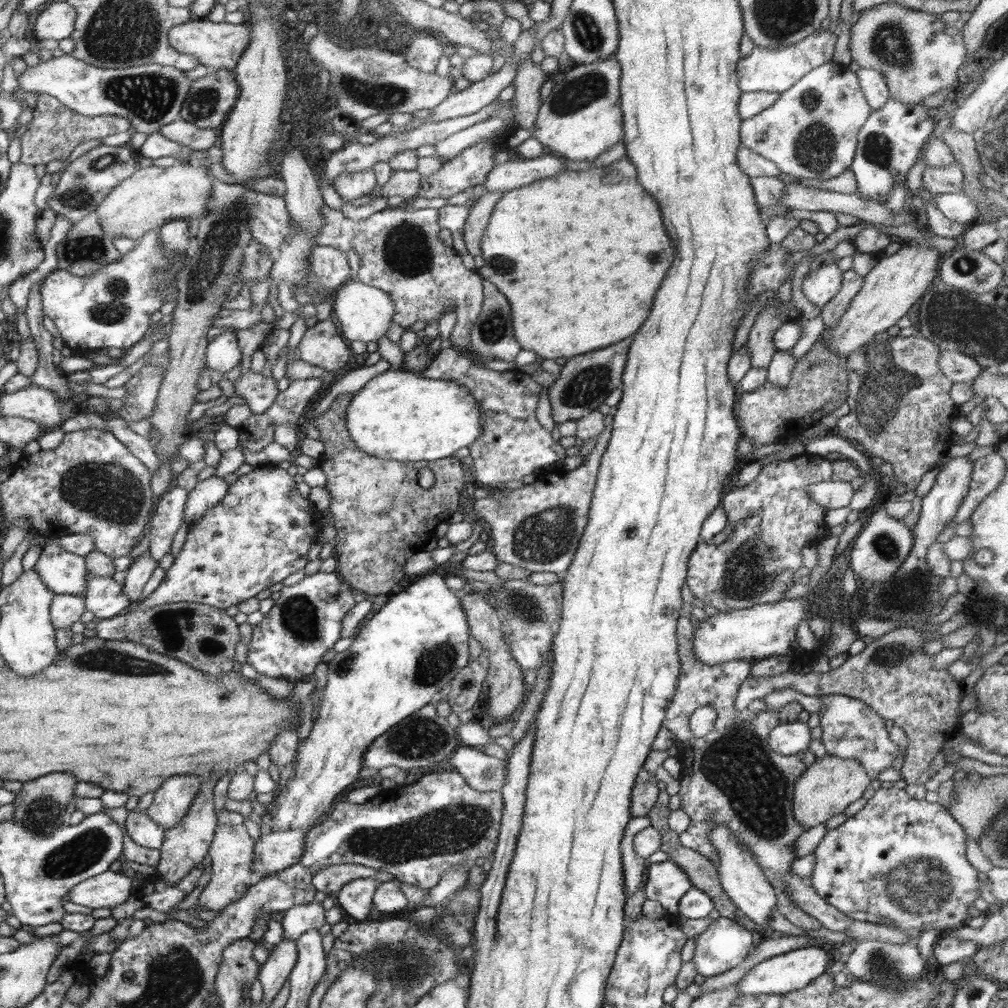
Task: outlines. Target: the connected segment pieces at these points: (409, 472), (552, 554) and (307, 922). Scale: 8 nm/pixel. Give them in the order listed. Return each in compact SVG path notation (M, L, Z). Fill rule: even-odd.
M353 394L338 395L330 404L329 409L311 421L320 432L320 440L324 443L323 454L318 458L317 466L327 476L325 487L329 490L331 501L329 504L332 524L337 530L334 539L333 555L337 560L336 572L343 576L352 588L365 594L386 594L390 592L402 578L402 564L416 552L428 548L434 539L434 528L446 522L451 515L461 510L458 503L460 492L468 477L468 468L456 456L434 461L418 461L404 463L398 460L382 460L370 456L360 449L351 439L347 428L347 408L354 398ZM420 468L430 468L435 476L435 483L429 489L418 485L416 474Z
M610 416L606 418L605 426L598 435L596 446L585 457L582 466L576 470L563 470L559 476L553 478L540 475L533 483L523 485L520 489L507 489L505 498L493 498L489 495L486 498L476 499L474 514L478 516L480 522L490 524L489 546L500 563L513 564L530 572L554 572L559 576L570 568L570 563L588 522L588 512L597 481L601 456L604 454L611 435L612 418Z
M318 902L295 906L279 915L283 926L283 938L286 940L296 940L303 932L308 930L319 930L326 924L324 908Z

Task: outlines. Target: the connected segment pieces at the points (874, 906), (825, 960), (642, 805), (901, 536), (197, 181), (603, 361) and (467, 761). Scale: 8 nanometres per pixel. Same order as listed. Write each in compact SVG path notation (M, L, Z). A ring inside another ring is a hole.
M880 788L860 811L848 817L840 826L826 831L824 838L820 841L820 845L814 851L816 864L814 864L814 870L809 876L808 885L815 888L816 892L824 897L834 908L862 923L886 925L901 931L915 928L920 933L933 928L941 932L946 929L959 929L972 918L968 913L968 908L981 895L981 892L978 891L979 872L966 858L966 835L963 826L958 824L949 811L939 803L930 804L926 800L915 800L914 797L908 797L908 794L904 790L900 790L900 788Z
M808 947L799 948L780 956L773 956L751 968L742 980L737 983L738 998L744 996L764 996L764 994L788 994L801 990L811 983L811 980L822 976L835 959L828 956L829 948Z
M640 770L631 793L630 812L632 816L643 816L648 814L656 804L660 793L657 786L658 780L654 773L648 770Z
M884 505L880 510L870 514L862 530L853 539L846 553L850 568L855 572L858 581L870 585L892 578L913 547L913 534L902 519L896 519L886 512Z
M178 162L163 169L150 165L139 167L130 178L123 180L96 207L95 213L104 234L108 237L128 237L142 240L144 234L160 228L171 220L189 219L195 221L207 210L211 200L211 186L214 180L208 167L193 166Z
M633 337L620 340L612 346L576 355L561 367L559 378L548 387L552 416L556 424L566 420L577 421L605 403L606 397L615 389L621 388L629 346Z
M461 745L449 758L454 771L479 792L500 791L506 781L507 760L488 756L481 748Z

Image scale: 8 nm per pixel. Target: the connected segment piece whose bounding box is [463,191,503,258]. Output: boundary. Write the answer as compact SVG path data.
M490 191L484 193L469 208L469 213L464 225L463 238L468 254L474 258L481 257L482 238L491 219L491 214L496 203L503 193Z

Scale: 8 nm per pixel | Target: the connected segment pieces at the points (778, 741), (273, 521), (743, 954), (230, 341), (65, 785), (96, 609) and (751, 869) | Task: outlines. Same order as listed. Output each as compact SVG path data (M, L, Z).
M793 721L776 726L770 732L767 742L774 753L795 756L807 752L811 741L809 726L800 721Z
M255 467L251 472L230 481L230 490L224 498L209 508L206 515L192 525L182 550L174 559L164 580L144 600L139 600L136 609L144 610L166 603L195 602L226 610L248 599L254 599L259 592L282 582L286 576L302 570L308 564L308 550L316 542L318 524L314 506L309 498L294 492L294 478L281 467Z
M720 916L715 921L710 919L704 924L706 926L696 939L695 953L690 960L694 962L694 966L699 972L699 980L732 970L751 953L755 946L752 931L744 928L735 920Z
M224 331L212 341L208 341L206 358L206 364L212 368L212 372L222 372L223 375L225 373L226 377L226 374L230 373L242 360L235 332Z
M62 772L22 784L22 788L16 794L13 802L16 805L16 810L12 820L27 825L29 829L33 829L37 833L53 833L61 824L66 822L68 815L66 806L75 797L76 784L79 784L76 776L70 776L70 774Z
M90 572L87 573L83 597L87 600L87 609L97 620L118 616L124 608L132 606L122 584L112 577L101 577Z
M716 825L709 832L709 839L710 844L714 846L718 857L720 857L720 862L716 866L724 892L746 916L749 916L757 924L758 931L763 936L772 935L774 932L770 930L768 921L772 914L772 909L777 906L778 890L772 886L772 883L769 883L762 868L758 866L756 858L752 856L752 852L748 852L748 848L738 844L737 838L732 831L729 831L729 828Z

